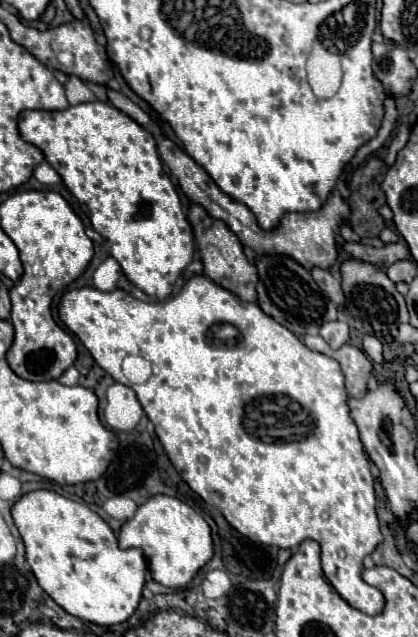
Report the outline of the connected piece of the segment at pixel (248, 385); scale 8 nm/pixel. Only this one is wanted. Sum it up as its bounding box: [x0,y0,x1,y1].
[58,276,384,614]

